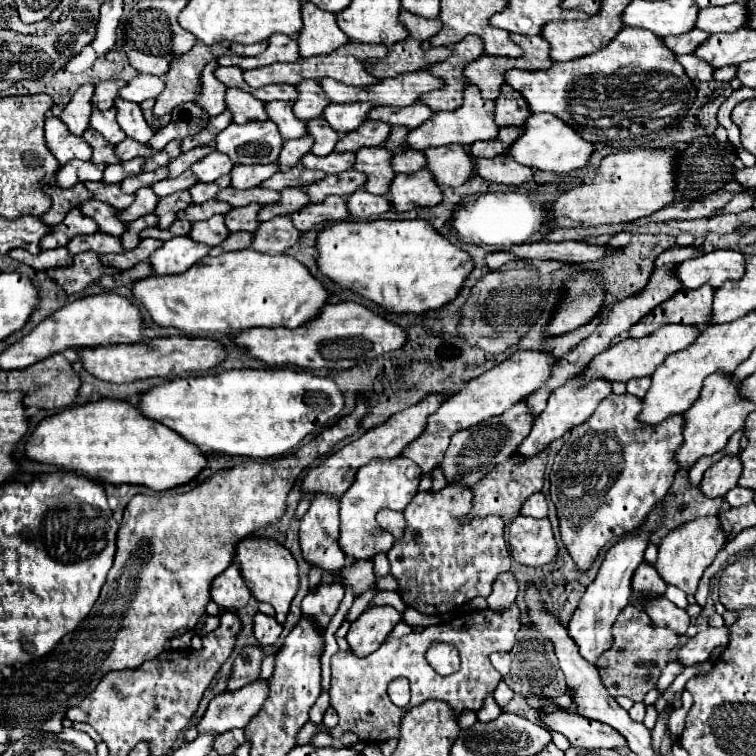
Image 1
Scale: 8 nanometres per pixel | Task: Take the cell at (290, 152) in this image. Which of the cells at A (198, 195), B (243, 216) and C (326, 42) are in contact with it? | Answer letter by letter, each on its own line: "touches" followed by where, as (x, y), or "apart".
A: apart
B: apart
C: apart

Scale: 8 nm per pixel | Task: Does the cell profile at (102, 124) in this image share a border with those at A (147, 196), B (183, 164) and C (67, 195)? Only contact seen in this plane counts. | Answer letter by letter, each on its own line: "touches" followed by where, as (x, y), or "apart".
A: apart
B: apart
C: apart

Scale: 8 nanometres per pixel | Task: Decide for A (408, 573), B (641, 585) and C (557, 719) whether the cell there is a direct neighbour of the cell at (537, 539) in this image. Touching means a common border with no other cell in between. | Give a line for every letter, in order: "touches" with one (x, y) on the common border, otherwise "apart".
A: touches (506, 540)
B: apart
C: apart

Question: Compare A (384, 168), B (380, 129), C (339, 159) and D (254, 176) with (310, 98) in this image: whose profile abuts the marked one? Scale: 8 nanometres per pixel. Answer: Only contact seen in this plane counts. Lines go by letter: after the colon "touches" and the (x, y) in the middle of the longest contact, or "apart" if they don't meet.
A: apart
B: apart
C: apart
D: apart

